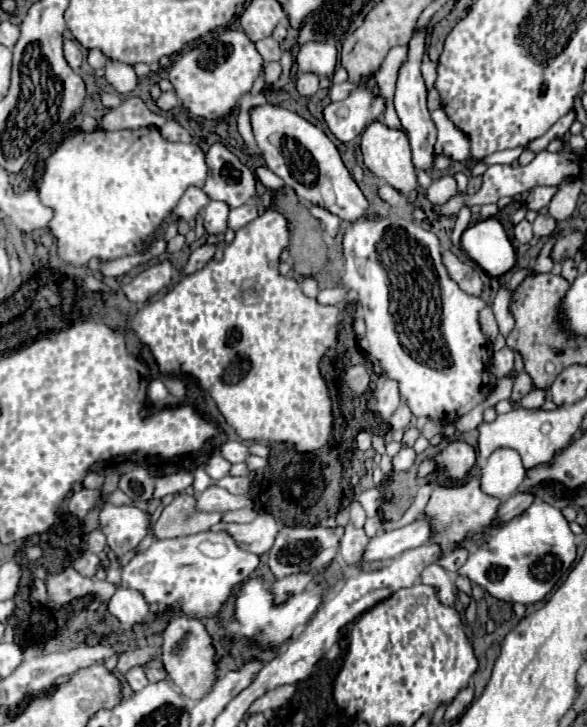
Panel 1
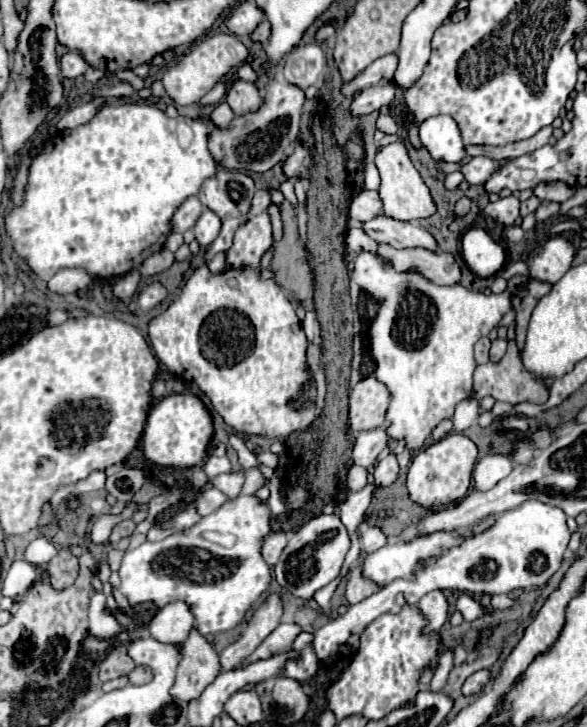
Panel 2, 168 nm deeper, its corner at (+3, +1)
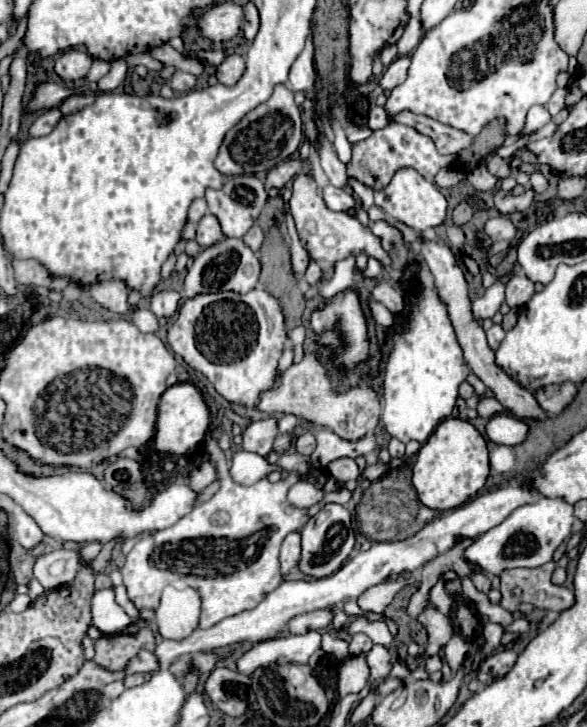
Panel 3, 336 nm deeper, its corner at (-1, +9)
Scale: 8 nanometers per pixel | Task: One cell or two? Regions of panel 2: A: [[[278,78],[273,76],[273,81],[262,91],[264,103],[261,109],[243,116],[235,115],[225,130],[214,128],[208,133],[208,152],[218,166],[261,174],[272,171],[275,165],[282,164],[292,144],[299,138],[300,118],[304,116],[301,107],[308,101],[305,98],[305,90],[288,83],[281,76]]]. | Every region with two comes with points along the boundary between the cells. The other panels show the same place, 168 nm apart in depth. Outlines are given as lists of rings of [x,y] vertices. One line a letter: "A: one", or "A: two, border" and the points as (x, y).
A: one

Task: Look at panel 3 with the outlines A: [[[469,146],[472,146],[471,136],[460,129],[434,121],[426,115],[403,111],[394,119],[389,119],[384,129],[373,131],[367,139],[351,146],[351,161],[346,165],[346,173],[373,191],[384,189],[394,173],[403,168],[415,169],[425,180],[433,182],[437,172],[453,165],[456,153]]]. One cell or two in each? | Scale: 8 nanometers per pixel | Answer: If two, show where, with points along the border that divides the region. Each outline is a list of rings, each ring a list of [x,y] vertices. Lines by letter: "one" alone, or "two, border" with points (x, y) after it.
A: two, border (392, 119), (413, 126), (426, 134), (441, 153), (455, 154)

